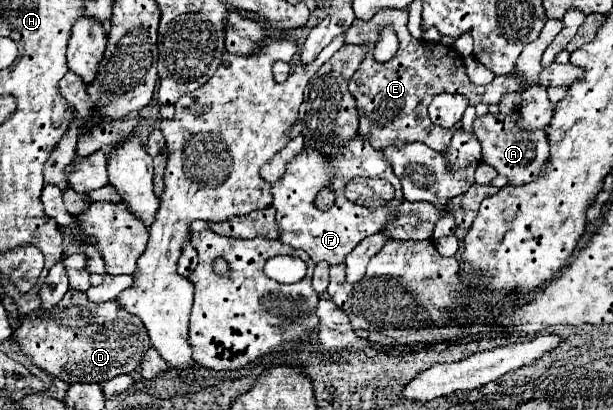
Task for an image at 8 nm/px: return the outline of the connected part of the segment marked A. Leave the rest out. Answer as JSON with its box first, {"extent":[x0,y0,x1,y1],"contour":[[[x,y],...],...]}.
{"extent":[474,111,548,185],"contour":[[[514,111],[508,115],[486,113],[484,117],[474,119],[474,135],[482,145],[482,161],[494,167],[500,175],[508,177],[510,185],[522,185],[522,183],[534,181],[548,157],[546,133],[542,129],[520,131],[516,125],[518,119],[520,119],[520,111]]]}

